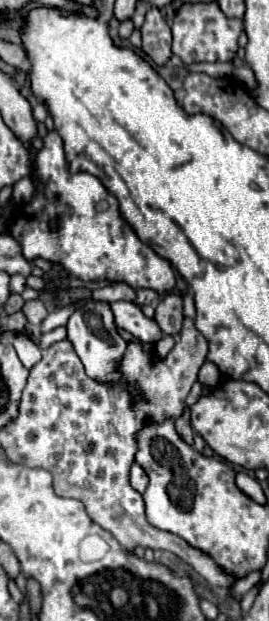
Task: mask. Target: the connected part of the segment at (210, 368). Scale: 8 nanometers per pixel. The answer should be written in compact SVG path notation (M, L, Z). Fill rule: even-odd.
M206 362L206 364L202 366L202 370L200 370L200 382L202 382L204 386L210 386L210 388L218 386L218 384L220 384L220 372L218 372L218 368L216 368L214 364Z

